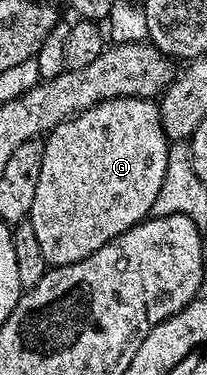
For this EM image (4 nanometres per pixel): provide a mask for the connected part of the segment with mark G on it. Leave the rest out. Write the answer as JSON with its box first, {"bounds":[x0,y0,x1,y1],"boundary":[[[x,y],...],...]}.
{"bounds":[31,96,170,266],"boundary":[[[123,96],[103,100],[72,116],[47,133],[42,150],[42,170],[34,190],[31,221],[42,258],[49,266],[73,264],[106,246],[118,234],[141,223],[151,213],[154,198],[162,190],[170,141],[162,130],[160,105],[147,96]]]}

